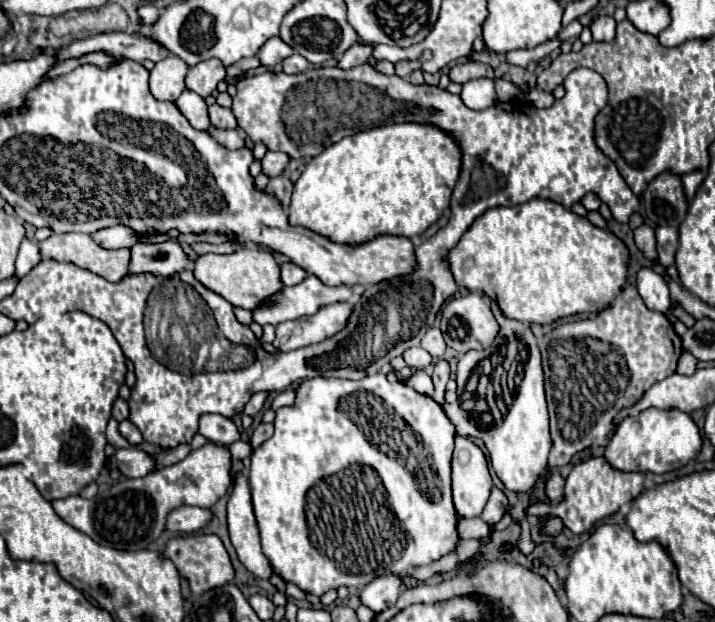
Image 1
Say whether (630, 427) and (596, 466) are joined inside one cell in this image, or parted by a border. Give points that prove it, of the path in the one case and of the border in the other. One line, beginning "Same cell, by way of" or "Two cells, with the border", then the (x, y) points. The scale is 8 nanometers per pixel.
Two cells, with the border (601, 454), (604, 457), (606, 457), (608, 463), (610, 463), (610, 465), (612, 465), (614, 469), (644, 474)

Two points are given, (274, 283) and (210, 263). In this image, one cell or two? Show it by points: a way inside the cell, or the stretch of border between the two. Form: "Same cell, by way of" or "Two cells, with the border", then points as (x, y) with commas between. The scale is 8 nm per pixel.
Same cell, by way of (250, 269)

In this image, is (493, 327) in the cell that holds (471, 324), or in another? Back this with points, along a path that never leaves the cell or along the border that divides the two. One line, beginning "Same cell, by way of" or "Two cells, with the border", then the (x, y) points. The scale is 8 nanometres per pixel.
Same cell, by way of (482, 320)

